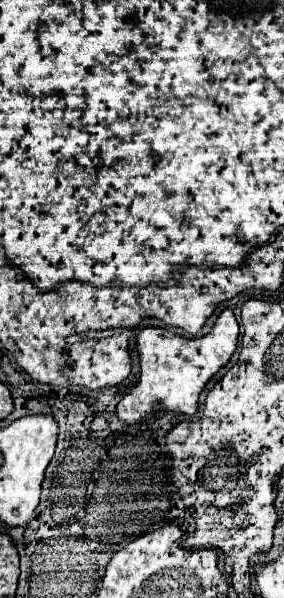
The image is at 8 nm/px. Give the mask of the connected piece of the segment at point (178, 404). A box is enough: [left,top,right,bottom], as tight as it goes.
[116,309,238,425]

